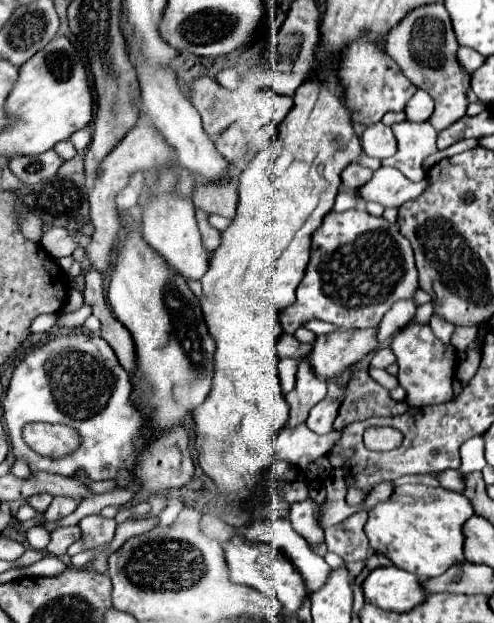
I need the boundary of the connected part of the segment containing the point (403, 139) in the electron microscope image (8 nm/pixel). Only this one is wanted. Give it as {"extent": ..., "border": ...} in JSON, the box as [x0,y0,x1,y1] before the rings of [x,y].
{"extent":[383,122,437,182],"border":[[[401,122],[393,124],[393,134],[397,138],[397,152],[391,158],[383,160],[383,166],[399,168],[409,180],[419,182],[425,176],[423,162],[437,152],[435,140],[437,132],[431,124],[425,122]]]}

